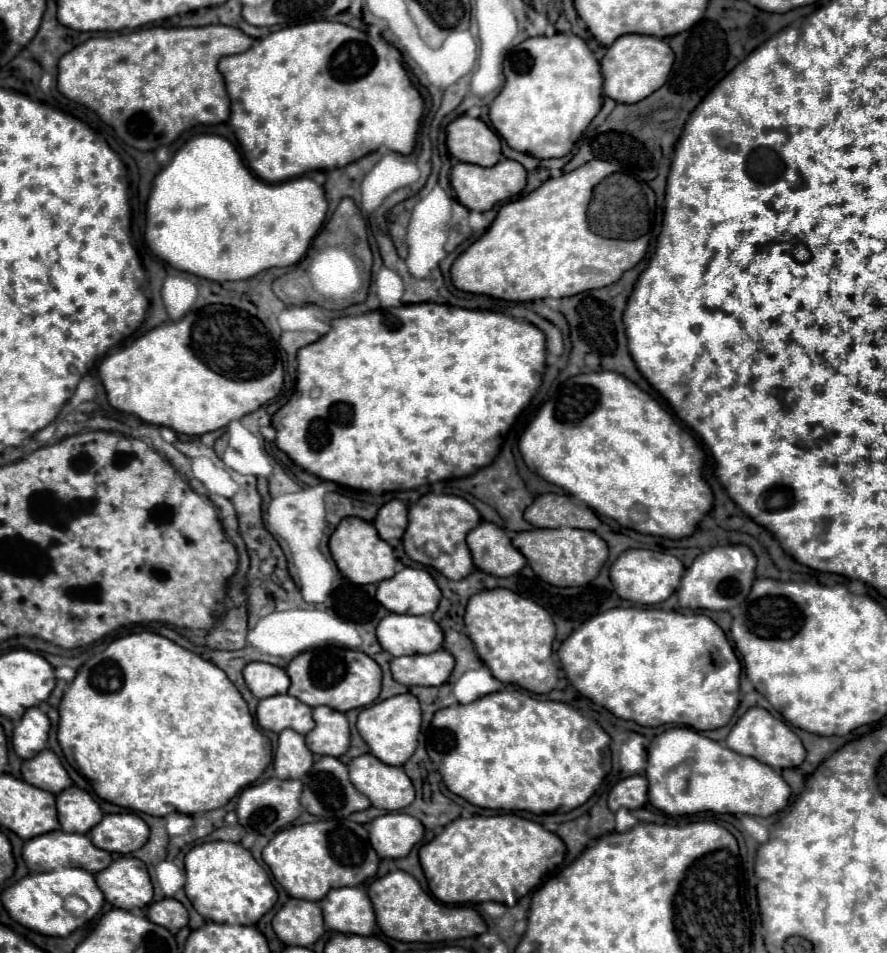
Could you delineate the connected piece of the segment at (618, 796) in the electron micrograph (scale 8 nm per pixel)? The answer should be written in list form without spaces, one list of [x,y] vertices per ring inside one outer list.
[[[641,775],[627,777],[609,791],[609,809],[611,811],[617,811],[619,807],[639,809],[645,803],[647,803],[647,783],[645,783],[645,777],[641,777]]]

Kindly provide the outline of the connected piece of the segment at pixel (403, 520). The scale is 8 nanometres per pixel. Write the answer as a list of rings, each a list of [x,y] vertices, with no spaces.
[[[391,499],[379,509],[377,517],[373,519],[373,525],[381,539],[385,541],[401,539],[407,527],[407,505],[401,503],[399,499]]]

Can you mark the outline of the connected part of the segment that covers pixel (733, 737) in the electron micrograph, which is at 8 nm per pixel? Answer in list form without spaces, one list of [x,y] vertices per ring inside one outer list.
[[[751,707],[731,729],[731,733],[725,739],[725,745],[733,751],[737,751],[739,755],[747,755],[747,757],[755,757],[757,761],[771,765],[775,769],[785,769],[785,767],[799,767],[805,759],[805,747],[801,743],[801,739],[791,731],[791,727],[787,723],[783,723],[781,719],[773,717],[767,709],[761,707]]]

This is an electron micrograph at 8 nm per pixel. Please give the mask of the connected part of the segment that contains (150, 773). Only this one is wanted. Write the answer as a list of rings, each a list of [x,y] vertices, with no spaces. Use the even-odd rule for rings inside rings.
[[[145,631],[125,635],[125,637],[119,637],[119,639],[111,641],[105,651],[89,657],[87,663],[81,665],[81,669],[77,671],[77,677],[69,683],[69,687],[63,693],[61,703],[59,703],[57,739],[59,739],[59,745],[63,749],[63,755],[67,757],[67,761],[71,765],[77,765],[81,775],[87,781],[91,781],[91,787],[97,793],[97,797],[101,797],[101,799],[105,799],[113,805],[133,809],[133,811],[141,811],[141,813],[155,815],[155,817],[165,817],[169,813],[193,815],[193,813],[199,813],[199,811],[219,809],[227,801],[231,801],[241,789],[245,789],[247,785],[257,781],[261,777],[261,773],[265,771],[265,767],[273,759],[271,741],[255,727],[245,699],[237,691],[237,687],[233,687],[229,677],[219,667],[213,667],[213,663],[209,663],[209,661],[201,659],[199,655],[183,649],[181,645],[177,645],[177,643],[173,643],[173,641],[169,641],[161,635],[145,633]]]

